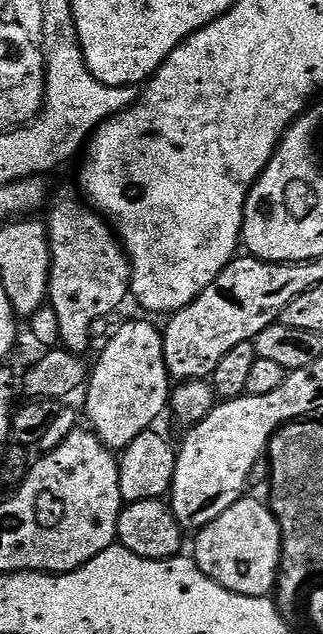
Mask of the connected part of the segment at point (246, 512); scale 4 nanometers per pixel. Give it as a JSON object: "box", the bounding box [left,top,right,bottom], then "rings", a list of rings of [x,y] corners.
{"box":[192,496,282,597],"rings":[[[243,496],[224,515],[197,530],[192,556],[200,571],[228,591],[245,597],[264,597],[275,592],[278,564],[282,558],[282,536],[269,504]]]}

